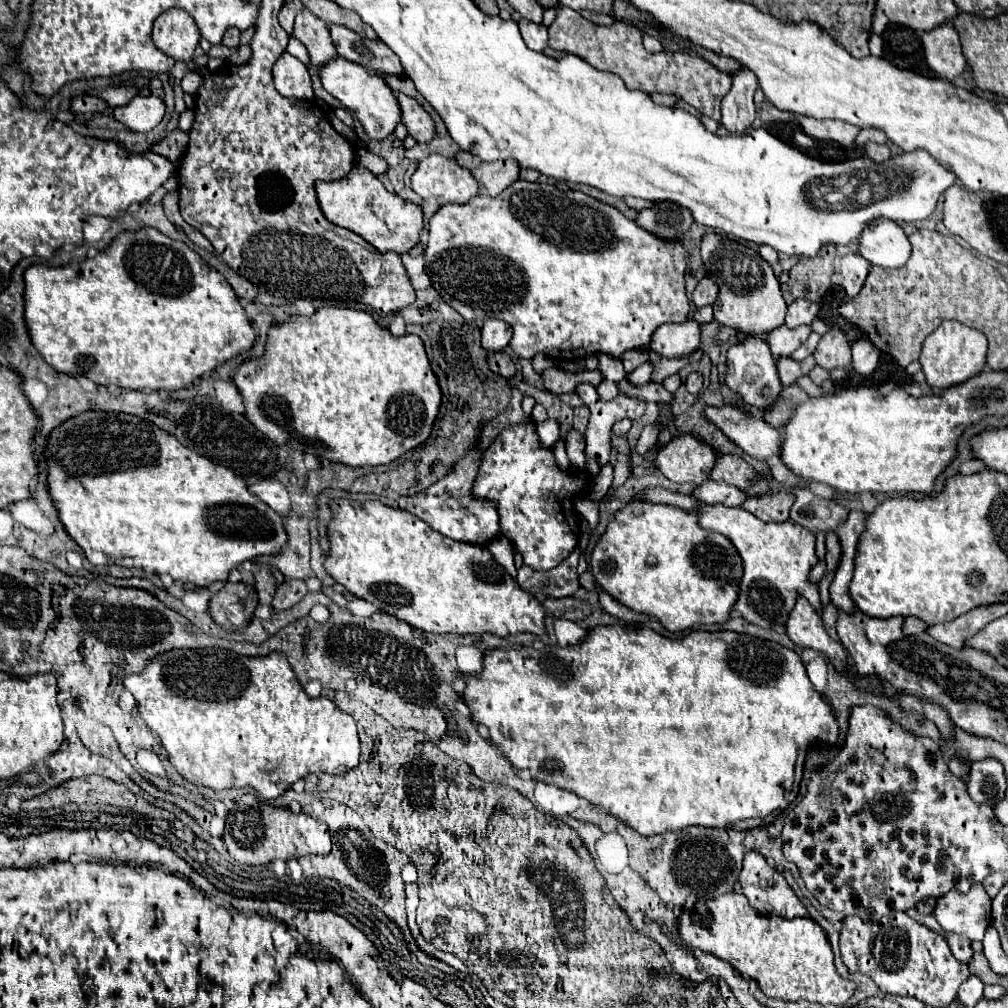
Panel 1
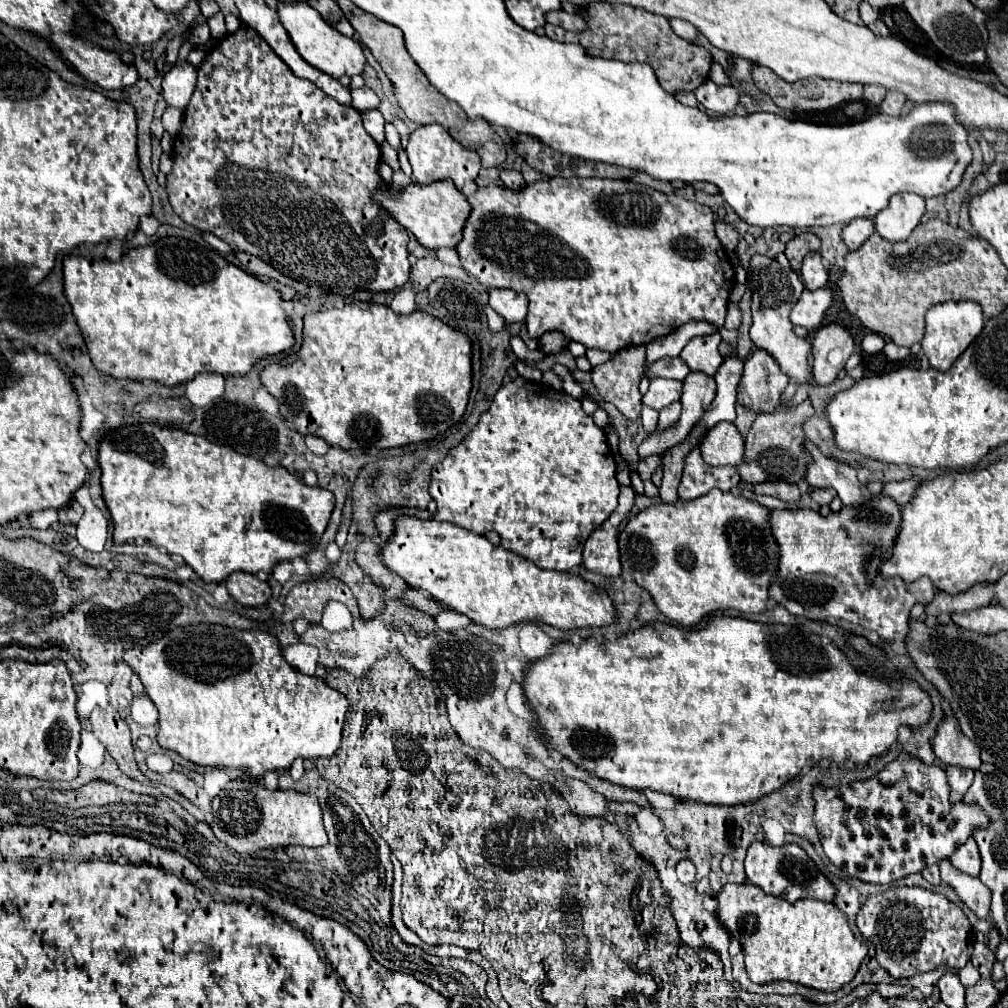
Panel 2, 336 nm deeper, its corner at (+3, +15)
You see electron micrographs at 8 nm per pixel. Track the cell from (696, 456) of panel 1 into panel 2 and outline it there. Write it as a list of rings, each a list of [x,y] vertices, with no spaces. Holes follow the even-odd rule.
[[[717,423],[701,443],[701,455],[707,465],[739,465],[745,457],[745,443],[733,423]]]

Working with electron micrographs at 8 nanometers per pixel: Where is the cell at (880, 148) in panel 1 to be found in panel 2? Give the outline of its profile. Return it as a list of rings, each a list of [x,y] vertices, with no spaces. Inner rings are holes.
[[[887,91],[887,97],[883,99],[883,103],[881,103],[879,109],[881,109],[881,113],[887,113],[887,115],[897,117],[901,113],[905,101],[907,99],[903,97],[903,93],[899,93],[899,91]]]

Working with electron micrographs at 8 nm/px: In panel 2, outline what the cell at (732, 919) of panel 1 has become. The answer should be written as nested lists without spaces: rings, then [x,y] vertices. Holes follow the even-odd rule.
[[[751,883],[725,885],[717,895],[717,901],[719,921],[733,937],[741,941],[745,953],[745,969],[753,983],[763,985],[769,981],[793,981],[817,991],[837,991],[855,977],[861,961],[867,955],[867,943],[859,941],[853,935],[847,923],[847,915],[839,911],[833,903],[813,901],[811,897],[797,903],[789,903],[785,899],[777,899],[773,895],[763,893],[757,885]]]

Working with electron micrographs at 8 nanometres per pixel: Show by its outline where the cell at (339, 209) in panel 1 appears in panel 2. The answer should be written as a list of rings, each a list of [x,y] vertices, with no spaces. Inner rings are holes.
[[[443,179],[429,185],[407,185],[401,193],[385,193],[383,189],[375,193],[375,199],[427,249],[455,247],[463,235],[463,225],[471,213],[471,203],[467,197],[453,185],[451,179]]]

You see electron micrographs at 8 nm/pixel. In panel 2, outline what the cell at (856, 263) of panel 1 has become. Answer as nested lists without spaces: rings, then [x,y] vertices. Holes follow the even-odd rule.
[[[859,217],[859,221],[849,221],[843,227],[843,241],[853,251],[853,249],[859,249],[873,233],[875,233],[873,221],[863,221],[863,217]]]

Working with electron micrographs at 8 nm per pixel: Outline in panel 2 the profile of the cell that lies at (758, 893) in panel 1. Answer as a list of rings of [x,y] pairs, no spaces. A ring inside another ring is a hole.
[[[753,843],[747,849],[745,873],[747,873],[747,879],[757,887],[761,887],[767,895],[781,897],[789,903],[795,903],[797,899],[805,899],[805,897],[833,901],[837,893],[835,885],[817,869],[815,861],[795,843],[789,843],[783,847],[775,847],[771,843]]]

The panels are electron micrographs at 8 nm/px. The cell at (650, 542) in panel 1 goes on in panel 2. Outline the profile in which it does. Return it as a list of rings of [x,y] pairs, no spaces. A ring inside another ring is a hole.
[[[711,489],[711,493],[693,501],[649,507],[631,517],[627,527],[619,533],[623,571],[631,573],[633,579],[653,595],[653,601],[665,617],[685,627],[697,625],[713,611],[735,609],[743,613],[763,613],[767,609],[769,587],[775,581],[775,569],[779,569],[779,547],[775,547],[769,513],[771,509],[721,489]]]

